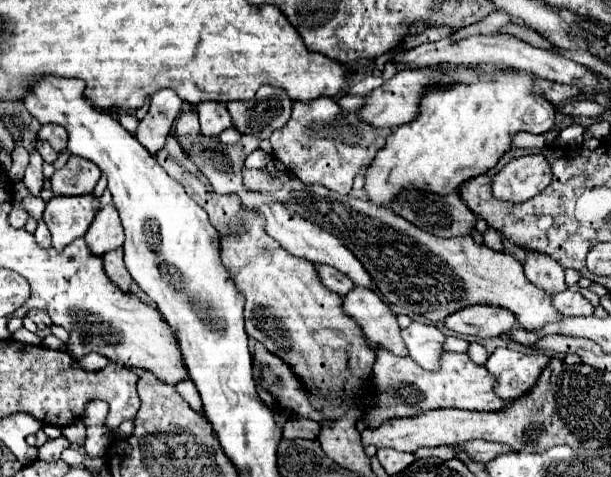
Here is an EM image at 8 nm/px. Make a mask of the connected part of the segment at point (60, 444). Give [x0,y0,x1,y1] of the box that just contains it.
[38,435,70,461]

